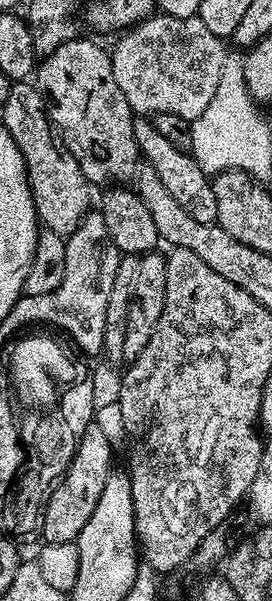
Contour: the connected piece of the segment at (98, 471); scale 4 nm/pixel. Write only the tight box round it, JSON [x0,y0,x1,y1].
[43,423,112,543]

